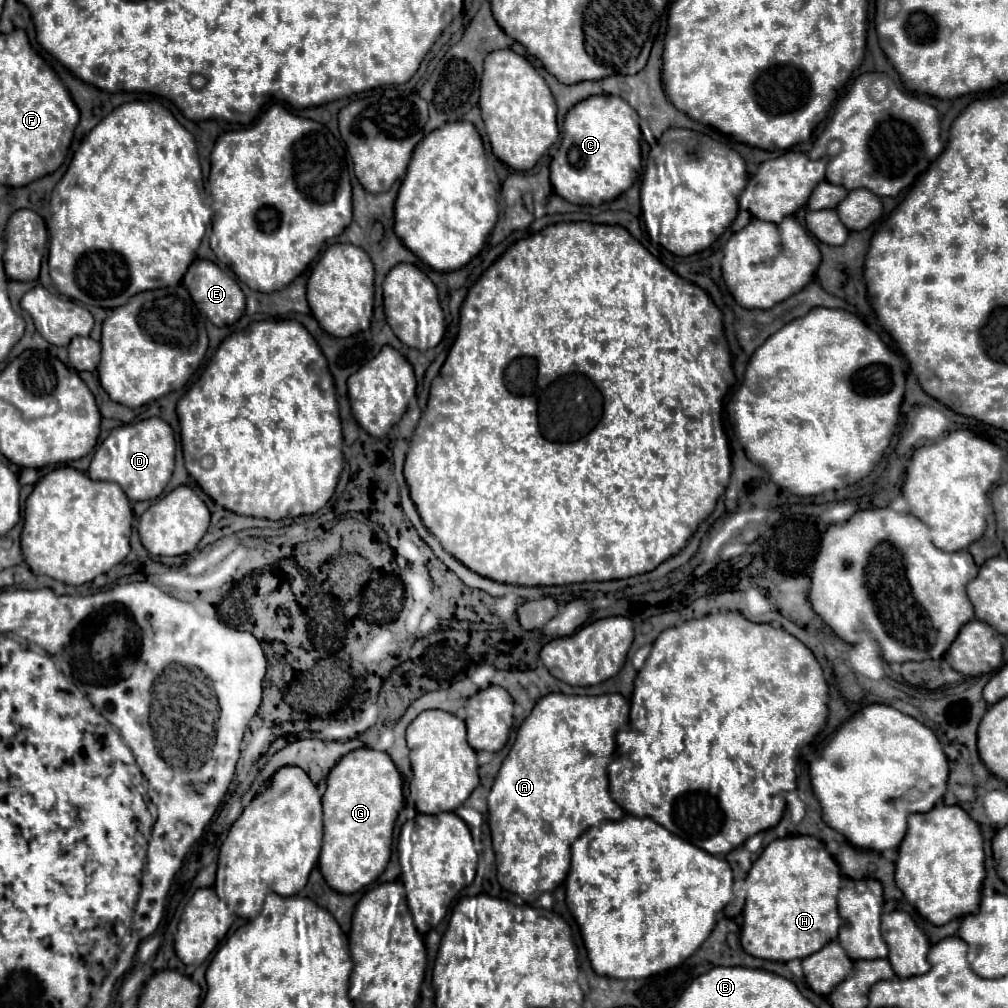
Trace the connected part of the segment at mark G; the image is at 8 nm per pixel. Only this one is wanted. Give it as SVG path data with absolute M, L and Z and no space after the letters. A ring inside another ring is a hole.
M356 749L350 755L344 755L338 761L338 767L328 775L328 787L322 797L324 805L324 843L320 851L320 873L326 883L338 893L356 893L362 887L370 885L378 879L378 875L386 869L390 861L390 845L392 845L392 831L398 819L398 811L404 807L404 793L402 793L402 777L394 765L394 761L374 749Z

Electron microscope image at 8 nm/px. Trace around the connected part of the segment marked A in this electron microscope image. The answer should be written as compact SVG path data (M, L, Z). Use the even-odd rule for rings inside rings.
M550 693L534 705L530 717L518 729L516 741L506 755L494 787L488 795L487 823L491 833L498 881L506 891L532 903L540 893L554 891L572 867L572 846L588 827L600 821L618 821L624 811L608 793L608 765L616 751L616 733L630 727L630 703L618 693L598 697Z

